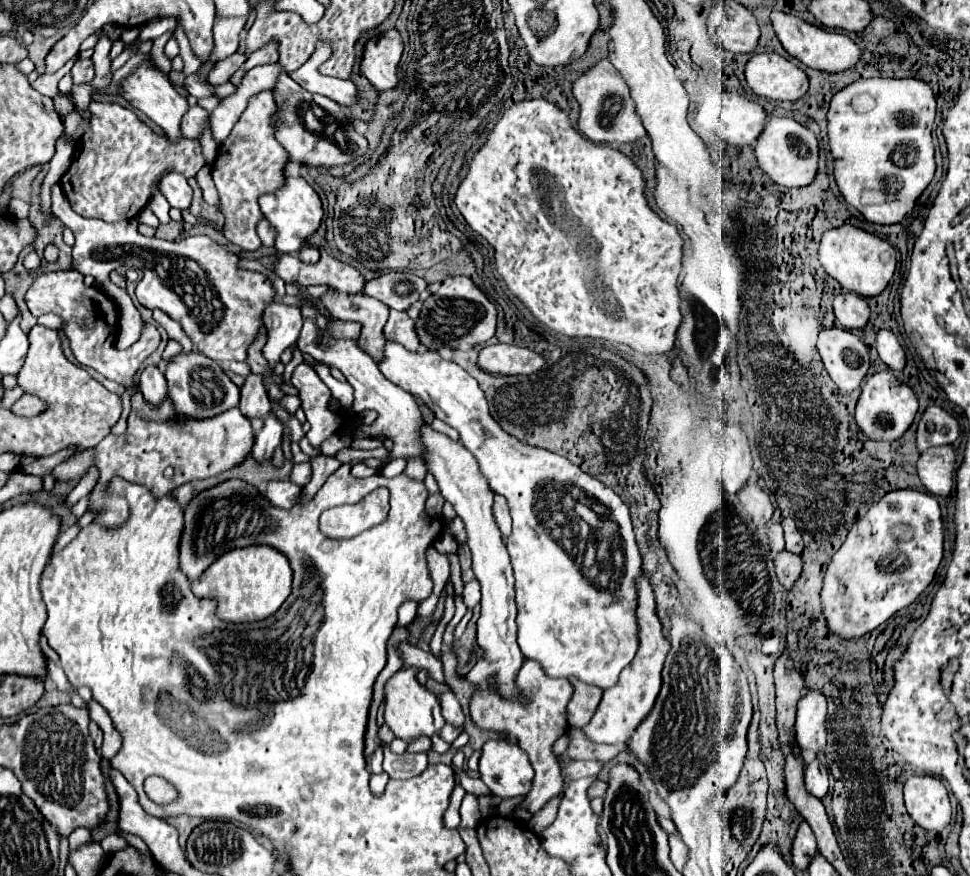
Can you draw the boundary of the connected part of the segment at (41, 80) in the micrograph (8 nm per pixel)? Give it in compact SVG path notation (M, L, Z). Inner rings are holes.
M76 56L72 57L61 69L52 75L43 74L39 76L35 82L31 83L32 88L42 95L54 98L59 92L58 83L60 79L70 73L76 59Z

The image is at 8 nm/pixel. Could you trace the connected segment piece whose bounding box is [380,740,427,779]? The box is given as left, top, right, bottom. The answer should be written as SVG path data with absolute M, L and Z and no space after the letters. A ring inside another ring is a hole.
M380 740L383 748L383 771L391 779L409 779L415 775L421 775L427 769L427 755L425 753L401 753L395 755L389 751L387 743Z

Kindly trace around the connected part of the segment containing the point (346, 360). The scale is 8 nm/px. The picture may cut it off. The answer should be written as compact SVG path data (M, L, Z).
M313 303L303 305L301 313L303 313L305 323L303 323L303 329L301 329L301 335L299 335L299 341L297 341L299 349L303 353L311 355L313 359L321 361L321 363L337 367L345 375L345 379L355 389L355 401L353 401L355 413L361 413L365 409L375 409L379 413L379 417L371 425L359 427L355 431L355 437L385 437L385 439L393 441L393 451L391 451L389 459L373 461L373 463L367 461L367 465L377 469L379 465L383 465L391 459L397 459L397 457L421 457L423 459L423 455L421 455L423 449L421 449L421 443L419 443L419 427L423 425L423 417L417 409L413 395L399 389L391 381L387 381L383 377L383 373L379 371L377 363L373 361L373 357L369 357L363 349L359 349L357 339L337 339L337 337L333 337L329 333L331 317L321 315Z

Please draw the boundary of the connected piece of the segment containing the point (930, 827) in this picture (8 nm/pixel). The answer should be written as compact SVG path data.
M915 775L907 779L905 807L913 821L927 831L941 831L951 821L947 789L931 775Z

